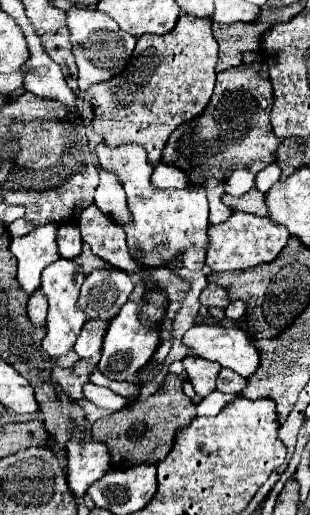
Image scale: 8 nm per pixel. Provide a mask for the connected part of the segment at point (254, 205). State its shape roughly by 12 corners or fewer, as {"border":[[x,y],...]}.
{"border":[[255,188],[243,196],[223,194],[231,210],[265,216],[263,194]]}

